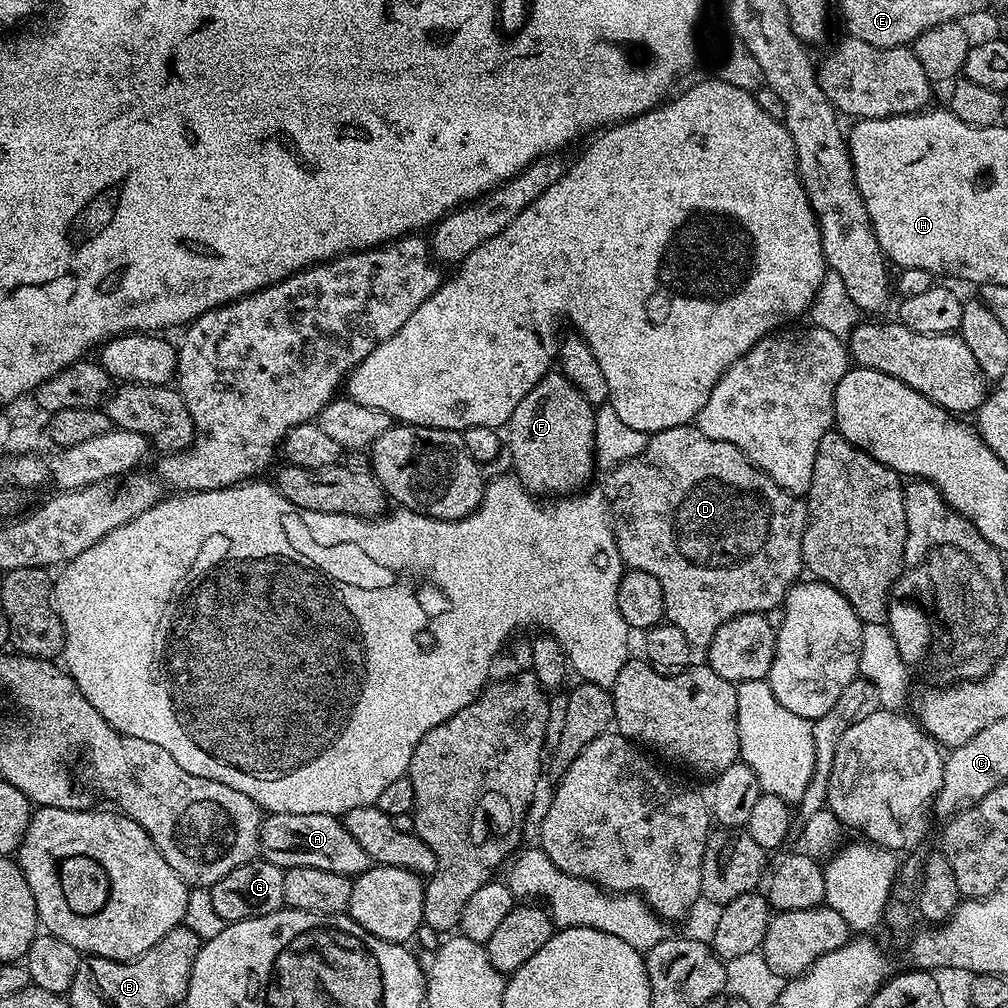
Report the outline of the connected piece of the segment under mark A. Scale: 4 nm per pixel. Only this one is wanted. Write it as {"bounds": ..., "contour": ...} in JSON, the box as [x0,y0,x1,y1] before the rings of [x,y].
{"bounds":[260,812,372,878],"contour":[[[328,812],[269,813],[260,827],[261,857],[278,867],[311,866],[320,870],[334,870],[336,874],[352,878],[371,867],[372,861],[348,830],[343,821]]]}

